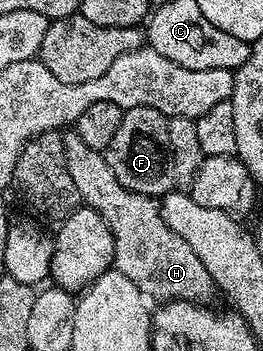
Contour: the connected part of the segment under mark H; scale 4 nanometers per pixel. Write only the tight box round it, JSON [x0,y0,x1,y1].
[63,129,216,301]

